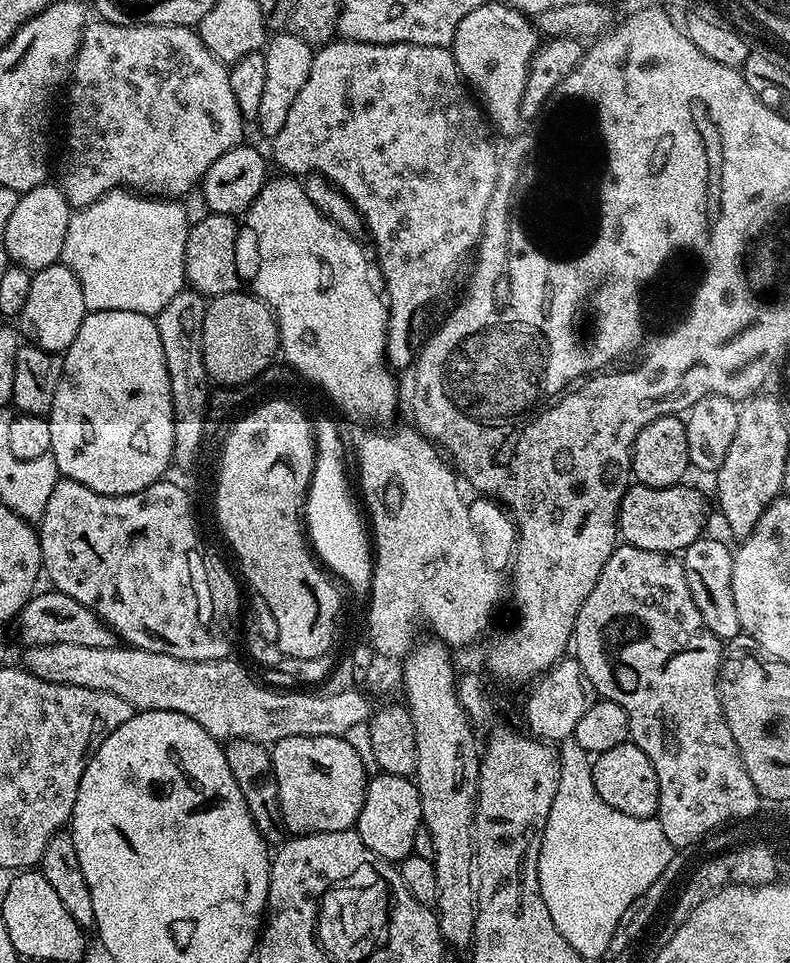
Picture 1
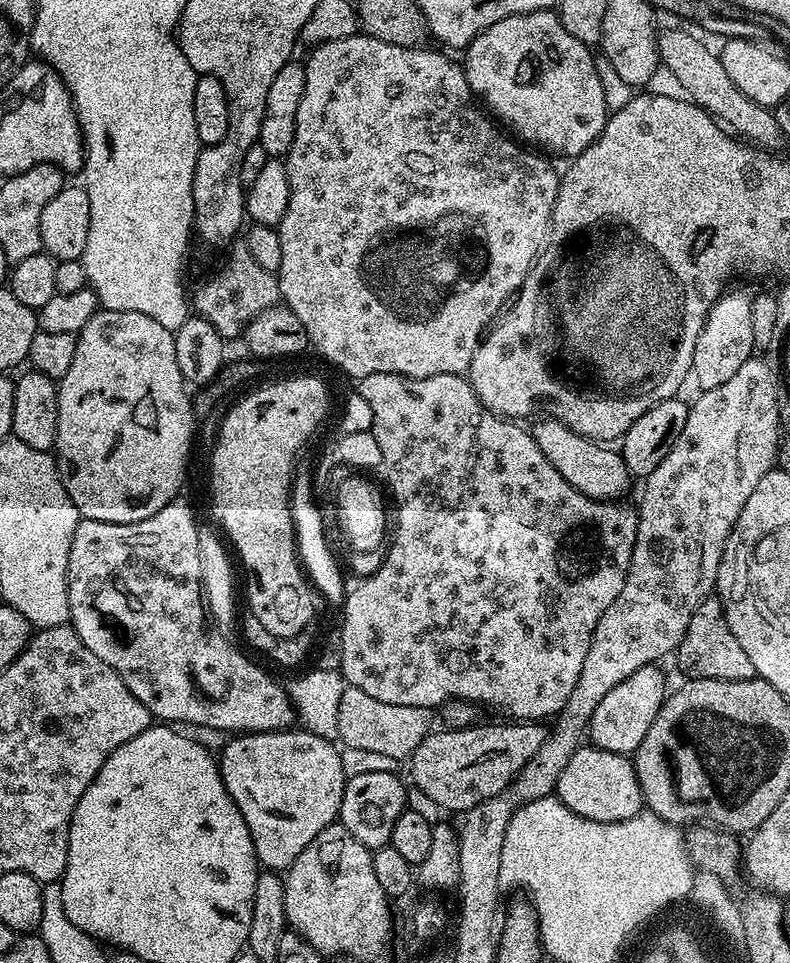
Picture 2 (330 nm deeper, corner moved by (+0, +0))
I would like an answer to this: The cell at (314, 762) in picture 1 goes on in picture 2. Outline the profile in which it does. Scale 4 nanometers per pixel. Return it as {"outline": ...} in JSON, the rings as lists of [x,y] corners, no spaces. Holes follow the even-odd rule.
{"outline":[[[303,730],[236,734],[220,749],[218,763],[224,785],[246,818],[256,859],[265,869],[286,870],[326,826],[337,823],[346,783],[340,751],[333,741]]]}

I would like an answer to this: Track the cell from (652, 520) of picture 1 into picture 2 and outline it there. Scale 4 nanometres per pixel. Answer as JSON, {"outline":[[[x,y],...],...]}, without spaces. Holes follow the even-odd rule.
{"outline":[[[540,420],[536,425],[531,425],[530,431],[533,438],[538,442],[538,450],[546,454],[546,458],[582,494],[586,494],[595,500],[607,500],[616,502],[628,488],[630,473],[624,465],[624,460],[615,447],[605,446],[603,443],[587,440],[585,436],[579,436],[576,432],[559,430],[556,432],[556,424],[552,420]]]}

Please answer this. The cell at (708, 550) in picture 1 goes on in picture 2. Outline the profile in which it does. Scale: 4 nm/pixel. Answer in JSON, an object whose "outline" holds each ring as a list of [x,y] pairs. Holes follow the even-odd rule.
{"outline":[[[710,595],[701,602],[698,610],[694,610],[694,618],[690,618],[690,626],[686,626],[686,634],[674,653],[674,661],[680,667],[681,677],[689,680],[725,680],[738,682],[751,680],[756,676],[754,666],[746,650],[730,634],[730,626],[726,622],[723,599]]]}

